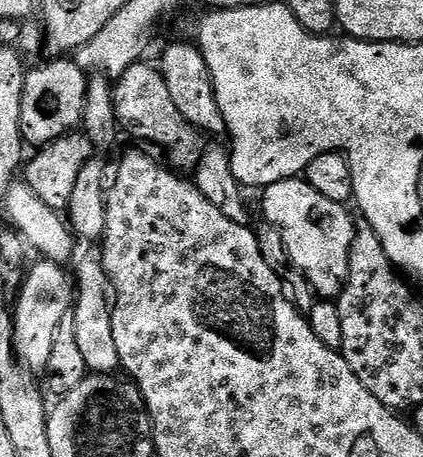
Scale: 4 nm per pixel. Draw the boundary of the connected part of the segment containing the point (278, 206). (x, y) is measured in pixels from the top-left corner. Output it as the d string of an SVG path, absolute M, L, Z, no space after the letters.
M293 178L274 182L263 189L264 216L267 223L282 234L282 242L292 259L292 266L313 288L320 298L339 297L348 279L350 250L355 236L355 225L345 205L330 202L323 194L318 194L303 178Z

